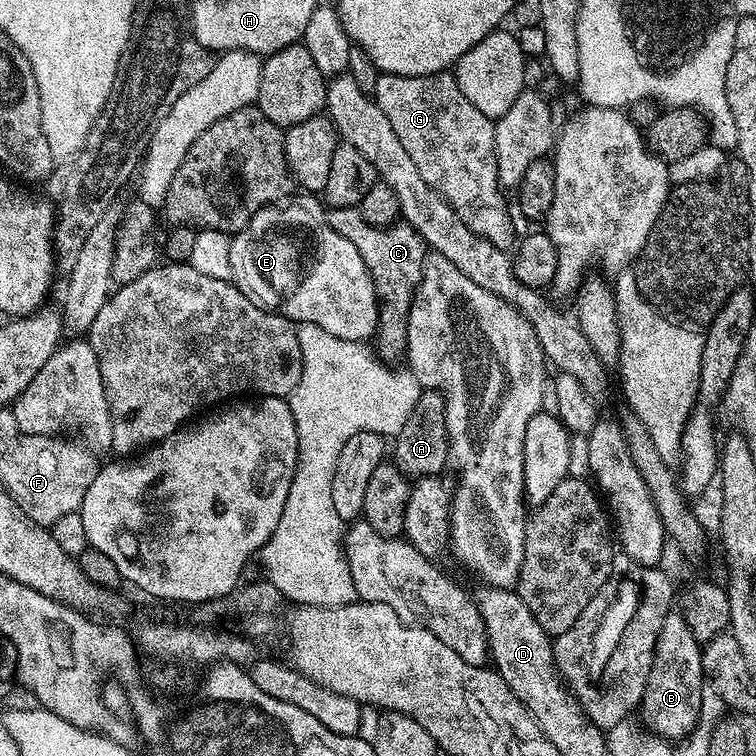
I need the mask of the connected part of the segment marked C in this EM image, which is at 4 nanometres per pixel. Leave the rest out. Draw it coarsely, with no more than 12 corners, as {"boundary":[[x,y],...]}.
{"boundary":[[359,207],[328,221],[362,254],[380,301],[374,351],[396,362],[426,245],[410,225],[370,226]]}

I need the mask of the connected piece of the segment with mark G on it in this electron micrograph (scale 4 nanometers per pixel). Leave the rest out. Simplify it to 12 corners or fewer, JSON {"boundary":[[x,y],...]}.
{"boundary":[[451,71],[377,78],[418,174],[511,249],[493,117]]}

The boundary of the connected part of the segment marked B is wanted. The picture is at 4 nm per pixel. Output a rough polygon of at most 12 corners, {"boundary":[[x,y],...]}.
{"boundary":[[674,608],[662,622],[638,709],[682,740],[698,723],[701,643]]}

